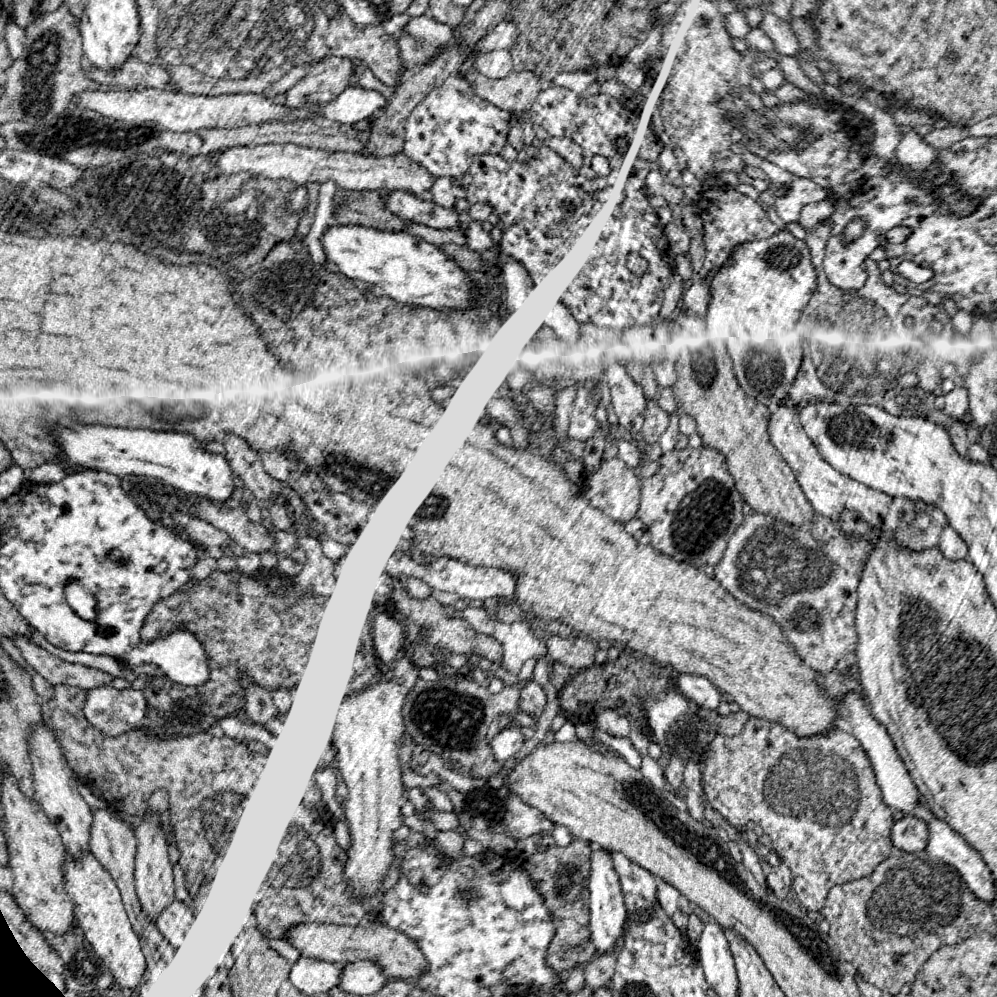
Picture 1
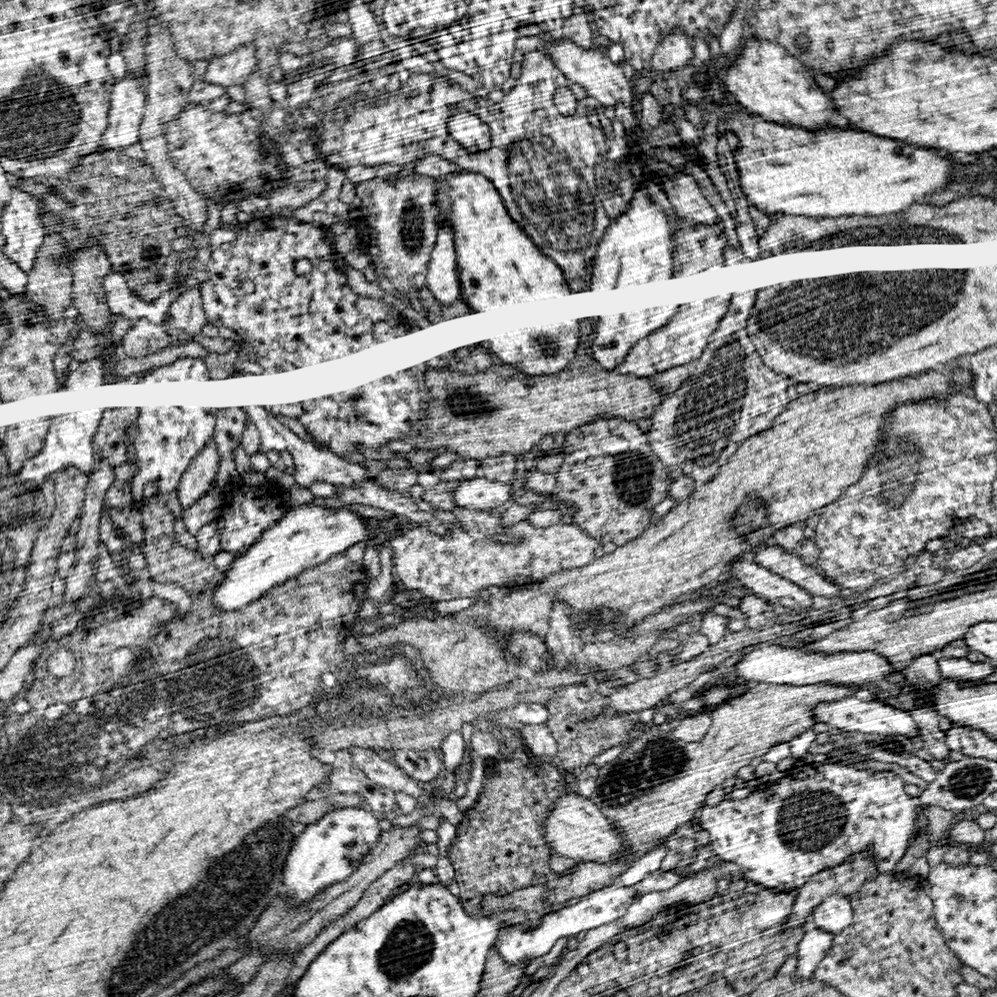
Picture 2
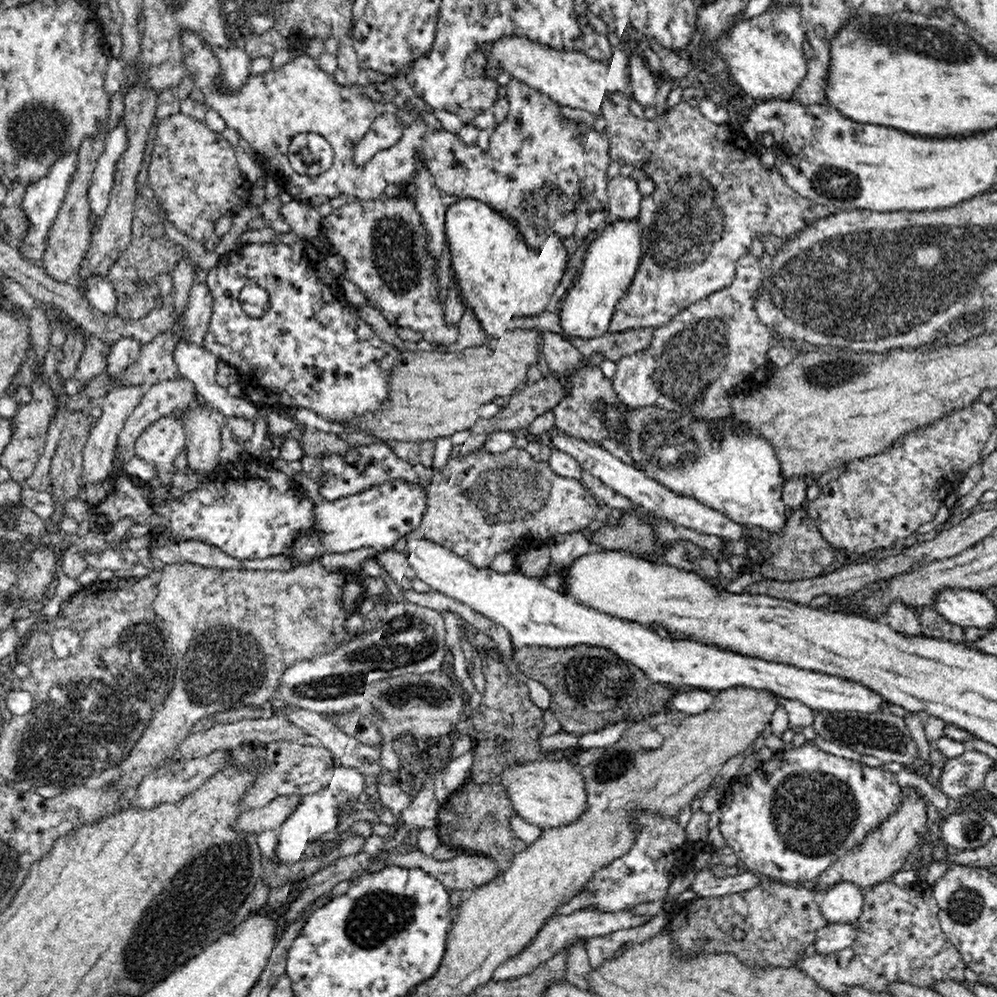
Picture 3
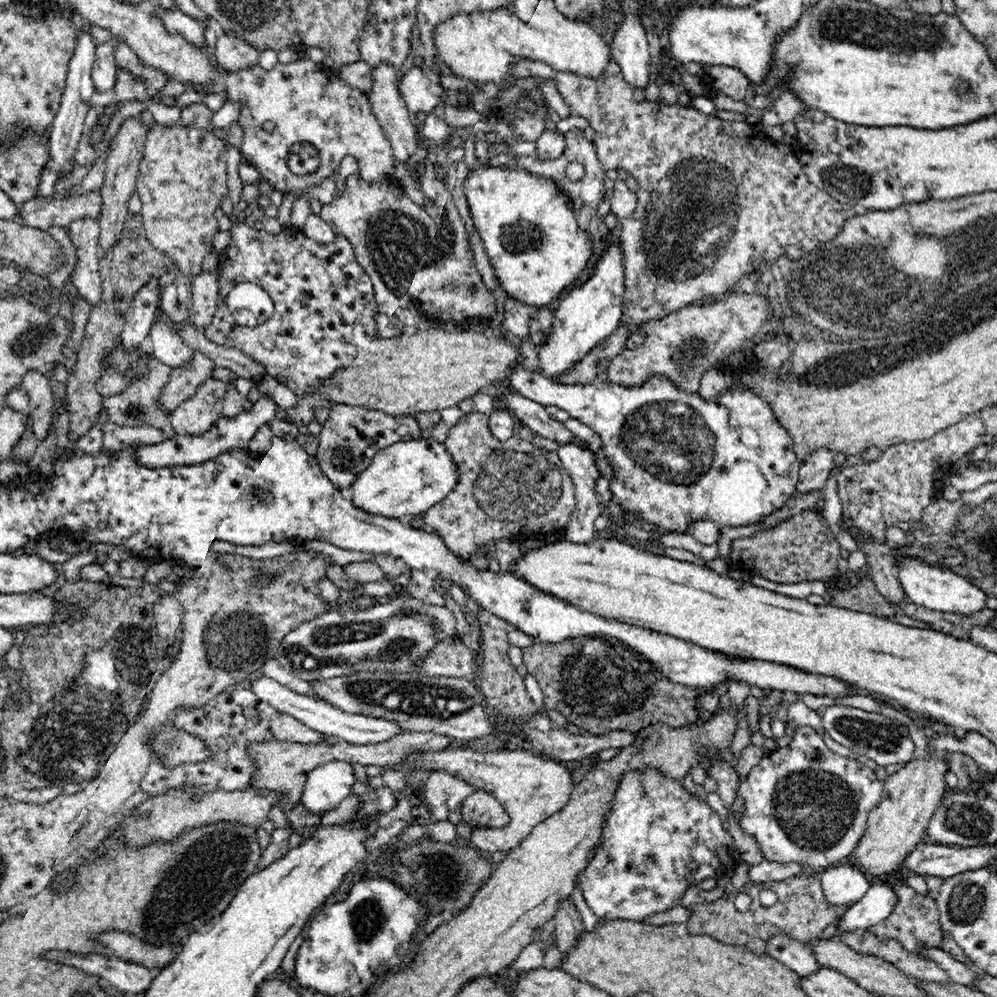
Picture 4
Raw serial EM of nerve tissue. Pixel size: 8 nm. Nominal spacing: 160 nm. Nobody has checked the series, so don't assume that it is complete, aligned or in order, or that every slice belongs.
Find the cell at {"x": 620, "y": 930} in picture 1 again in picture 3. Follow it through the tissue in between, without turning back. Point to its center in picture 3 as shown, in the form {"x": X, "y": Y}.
{"x": 535, "y": 617}

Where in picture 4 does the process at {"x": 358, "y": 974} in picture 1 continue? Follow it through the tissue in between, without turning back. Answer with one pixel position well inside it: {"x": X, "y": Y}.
{"x": 842, "y": 885}

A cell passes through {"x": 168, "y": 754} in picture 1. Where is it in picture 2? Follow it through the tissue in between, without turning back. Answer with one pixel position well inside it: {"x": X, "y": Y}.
{"x": 740, "y": 932}

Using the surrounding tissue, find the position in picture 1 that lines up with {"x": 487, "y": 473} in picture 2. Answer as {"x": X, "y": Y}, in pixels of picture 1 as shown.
{"x": 654, "y": 391}

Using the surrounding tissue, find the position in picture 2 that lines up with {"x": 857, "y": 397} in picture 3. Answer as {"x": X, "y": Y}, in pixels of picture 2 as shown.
{"x": 851, "y": 421}

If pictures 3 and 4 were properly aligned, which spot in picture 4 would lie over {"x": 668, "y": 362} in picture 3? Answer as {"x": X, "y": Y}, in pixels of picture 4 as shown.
{"x": 672, "y": 359}

